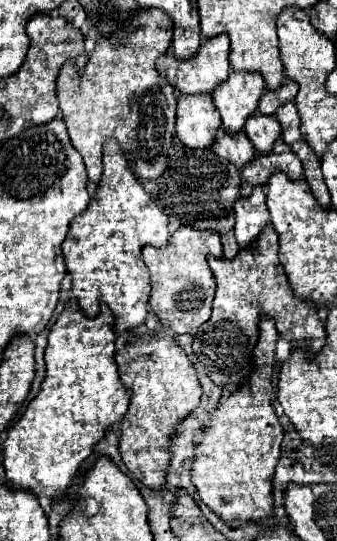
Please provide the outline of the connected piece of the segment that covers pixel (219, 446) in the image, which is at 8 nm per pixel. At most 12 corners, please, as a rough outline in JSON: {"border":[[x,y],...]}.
{"border":[[274,319],[254,373],[220,399],[192,483],[226,523],[272,515],[282,427]]}

